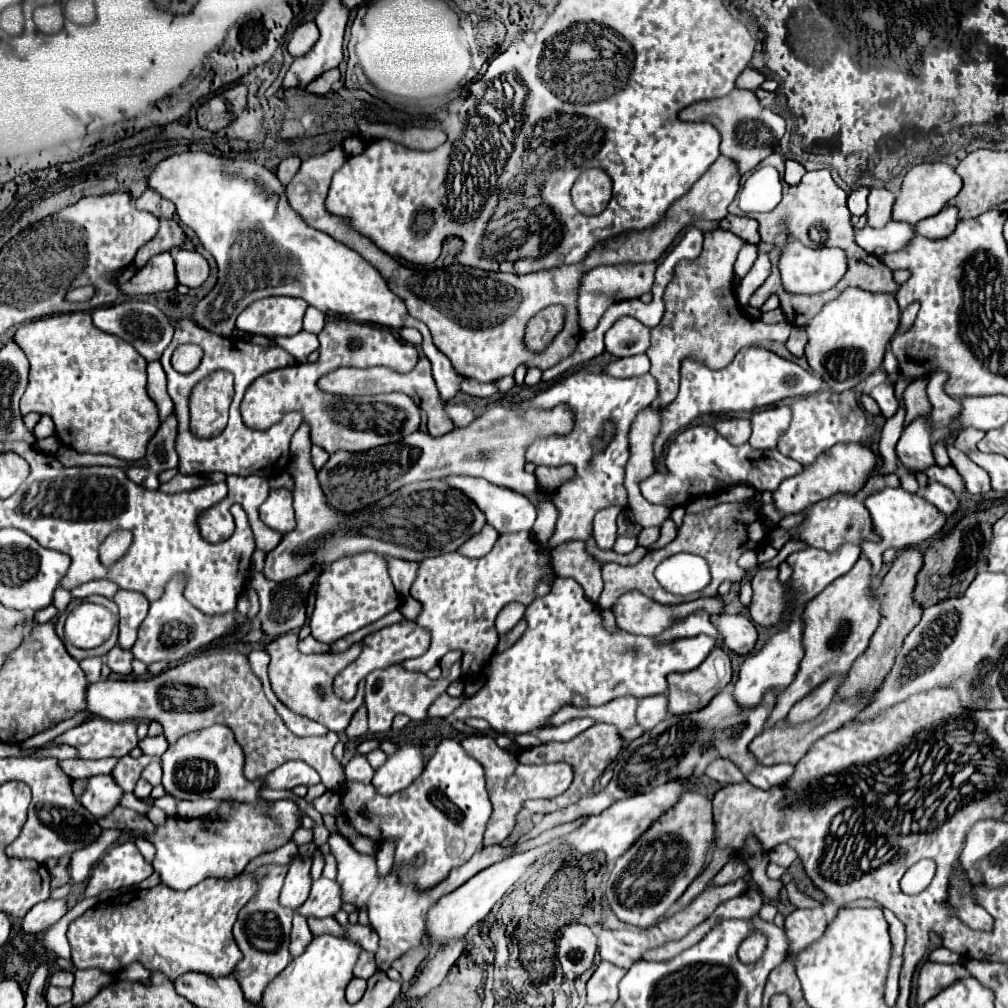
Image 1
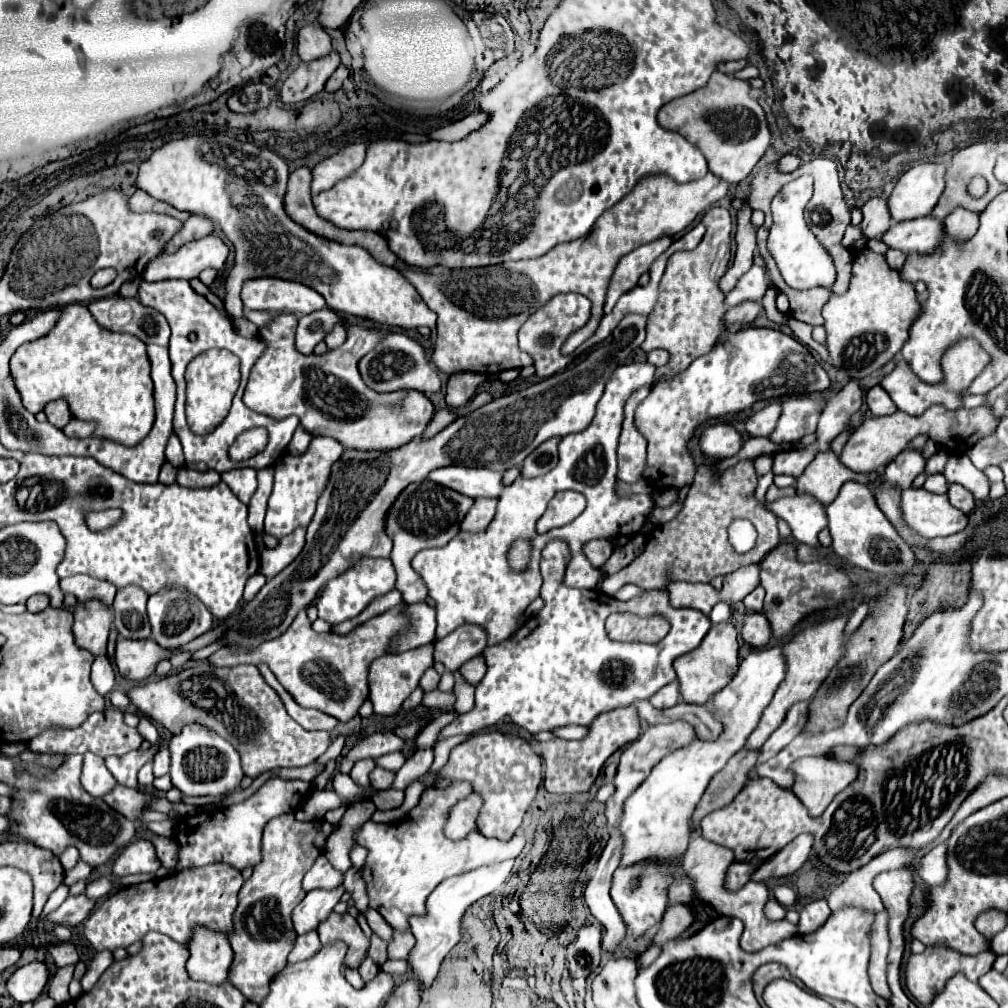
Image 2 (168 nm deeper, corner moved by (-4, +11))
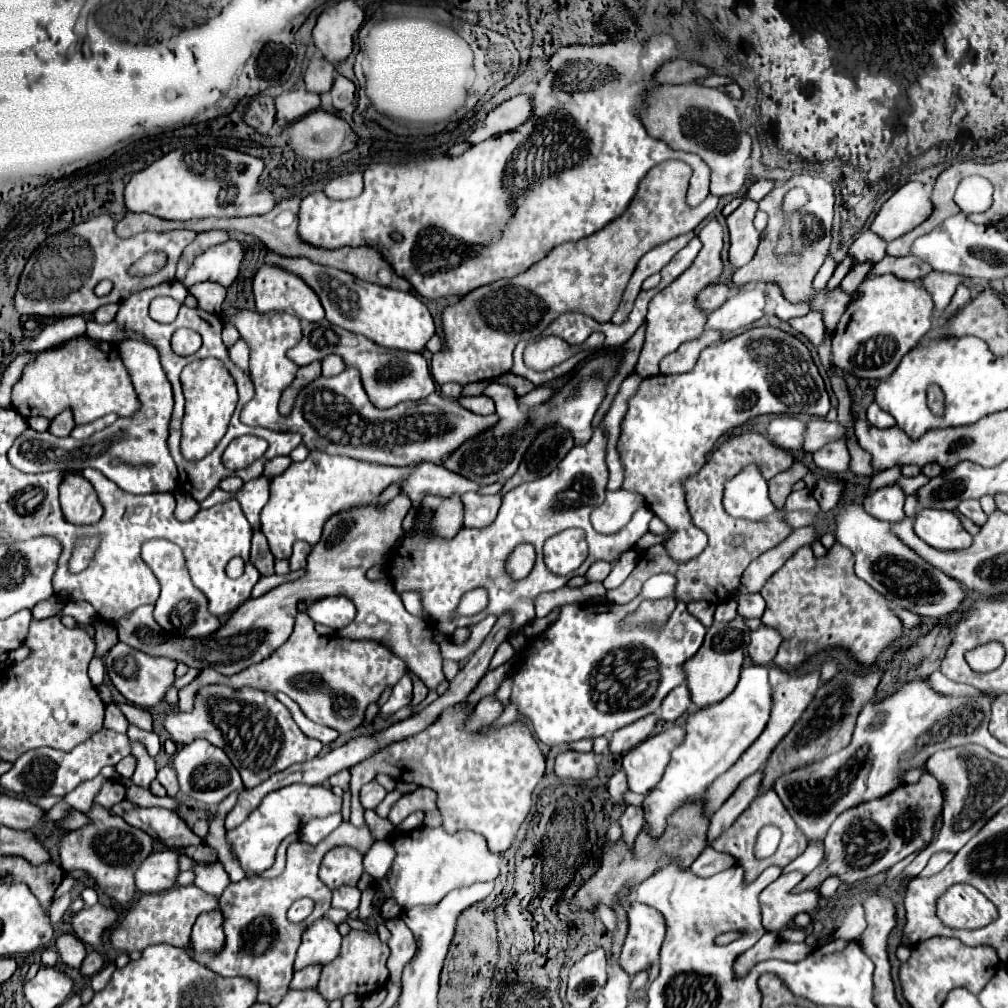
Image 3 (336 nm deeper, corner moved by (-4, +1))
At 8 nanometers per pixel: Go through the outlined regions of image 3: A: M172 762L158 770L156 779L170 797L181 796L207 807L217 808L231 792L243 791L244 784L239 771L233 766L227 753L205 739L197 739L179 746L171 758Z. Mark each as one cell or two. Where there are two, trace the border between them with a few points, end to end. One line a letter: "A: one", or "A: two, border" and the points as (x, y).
A: two, border (170, 764), (176, 775), (179, 795)

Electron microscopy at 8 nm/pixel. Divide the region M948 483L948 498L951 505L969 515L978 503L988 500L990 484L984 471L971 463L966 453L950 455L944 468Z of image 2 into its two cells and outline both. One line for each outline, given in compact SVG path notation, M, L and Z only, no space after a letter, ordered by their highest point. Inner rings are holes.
M966 453L950 455L942 474L945 474L947 483L965 486L967 491L972 492L977 503L981 503L981 500L984 500L982 503L987 502L990 491L987 475L971 463Z
M948 483L948 498L951 501L951 505L956 506L957 509L964 512L964 514L969 515L975 508L977 508L978 503L976 498L971 491L967 491L965 486L962 484Z

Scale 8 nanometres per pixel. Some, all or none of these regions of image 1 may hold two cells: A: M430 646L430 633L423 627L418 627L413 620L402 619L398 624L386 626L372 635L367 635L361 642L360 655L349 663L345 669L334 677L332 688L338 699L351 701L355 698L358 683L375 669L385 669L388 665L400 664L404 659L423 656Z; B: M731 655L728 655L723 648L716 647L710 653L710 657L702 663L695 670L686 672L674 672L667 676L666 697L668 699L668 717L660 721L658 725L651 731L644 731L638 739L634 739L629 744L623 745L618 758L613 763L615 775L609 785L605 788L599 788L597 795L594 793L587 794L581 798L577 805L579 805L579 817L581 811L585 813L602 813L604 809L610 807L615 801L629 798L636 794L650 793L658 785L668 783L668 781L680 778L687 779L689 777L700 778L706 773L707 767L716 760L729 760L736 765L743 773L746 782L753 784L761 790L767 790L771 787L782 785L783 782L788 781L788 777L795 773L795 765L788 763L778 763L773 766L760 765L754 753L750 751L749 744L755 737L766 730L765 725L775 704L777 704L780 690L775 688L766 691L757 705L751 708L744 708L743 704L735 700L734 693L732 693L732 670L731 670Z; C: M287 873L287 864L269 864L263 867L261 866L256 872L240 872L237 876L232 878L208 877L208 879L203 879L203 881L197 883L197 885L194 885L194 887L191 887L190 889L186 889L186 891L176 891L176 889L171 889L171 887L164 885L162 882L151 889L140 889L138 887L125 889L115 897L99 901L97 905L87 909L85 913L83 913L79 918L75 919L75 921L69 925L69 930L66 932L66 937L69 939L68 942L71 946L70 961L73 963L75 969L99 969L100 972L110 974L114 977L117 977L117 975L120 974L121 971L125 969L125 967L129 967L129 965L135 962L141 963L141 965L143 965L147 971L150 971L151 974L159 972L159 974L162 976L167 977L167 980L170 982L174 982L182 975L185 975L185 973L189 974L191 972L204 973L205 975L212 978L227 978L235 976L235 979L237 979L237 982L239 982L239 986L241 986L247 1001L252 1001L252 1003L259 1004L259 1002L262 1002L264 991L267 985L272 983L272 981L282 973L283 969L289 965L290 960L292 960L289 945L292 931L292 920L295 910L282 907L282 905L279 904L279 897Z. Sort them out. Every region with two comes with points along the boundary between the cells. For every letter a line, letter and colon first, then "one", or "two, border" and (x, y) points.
A: one
B: two, border (730, 687), (723, 688), (705, 706), (698, 710), (679, 715), (668, 714)
C: two, border (256, 872), (258, 891), (240, 909), (231, 929), (242, 954), (234, 975)

